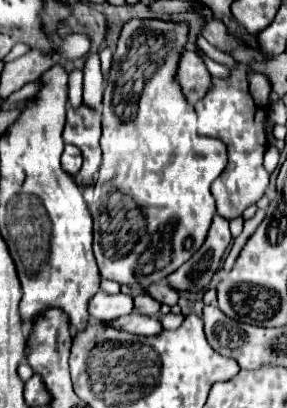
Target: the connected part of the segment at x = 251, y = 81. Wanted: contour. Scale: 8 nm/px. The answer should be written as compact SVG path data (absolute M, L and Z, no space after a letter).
M238 63L238 67L230 69L230 75L226 79L212 77L212 87L208 89L206 97L194 105L198 115L198 133L220 139L228 149L228 165L224 173L212 183L216 213L220 217L226 217L226 221L240 217L244 209L258 203L268 189L270 173L264 169L262 157L268 147L264 121L268 117L266 113L270 91L270 79L264 73Z

